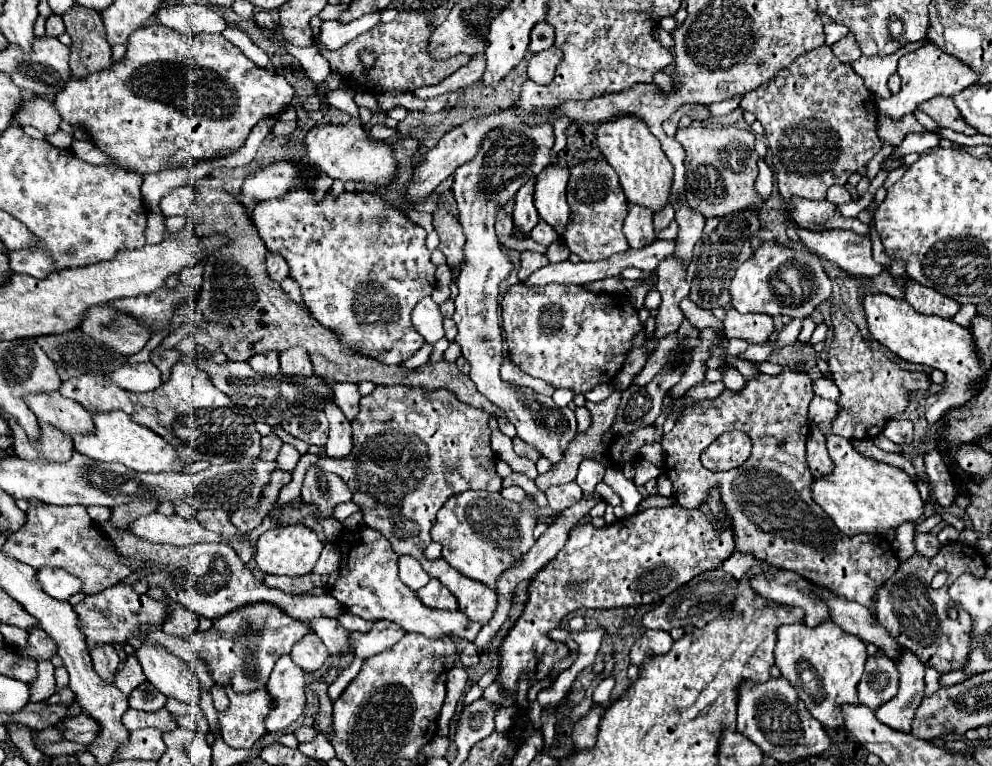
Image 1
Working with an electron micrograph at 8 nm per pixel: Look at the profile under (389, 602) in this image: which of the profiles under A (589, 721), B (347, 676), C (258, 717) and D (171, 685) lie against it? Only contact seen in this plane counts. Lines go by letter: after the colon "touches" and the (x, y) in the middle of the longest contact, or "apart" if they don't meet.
A: apart
B: apart
C: apart
D: apart

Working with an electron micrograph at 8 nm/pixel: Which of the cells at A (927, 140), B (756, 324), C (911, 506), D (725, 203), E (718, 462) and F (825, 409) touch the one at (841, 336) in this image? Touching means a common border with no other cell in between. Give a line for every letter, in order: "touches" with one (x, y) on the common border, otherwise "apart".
A: apart
B: apart
C: touches (841, 437)
D: apart
E: apart
F: touches (836, 412)

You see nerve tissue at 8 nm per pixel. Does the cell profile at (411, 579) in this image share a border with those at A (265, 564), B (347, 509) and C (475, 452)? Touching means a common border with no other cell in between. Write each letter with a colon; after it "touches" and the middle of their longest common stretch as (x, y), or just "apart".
A: apart
B: apart
C: touches (419, 564)

